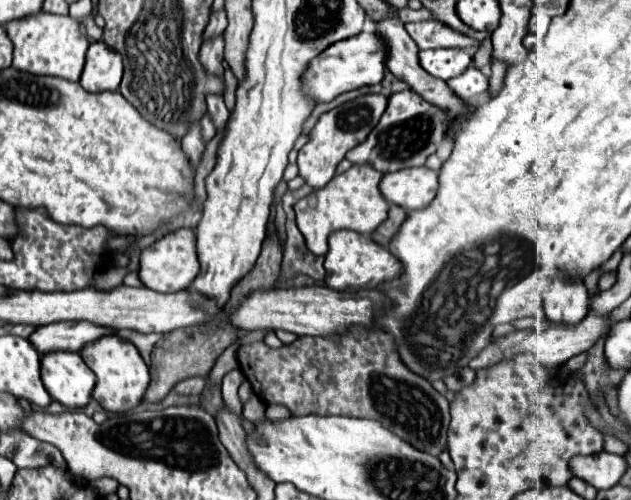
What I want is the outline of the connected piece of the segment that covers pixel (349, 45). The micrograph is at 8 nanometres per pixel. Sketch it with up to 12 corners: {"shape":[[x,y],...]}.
{"shape":[[362,31],[310,61],[316,103],[384,79],[388,45]]}

